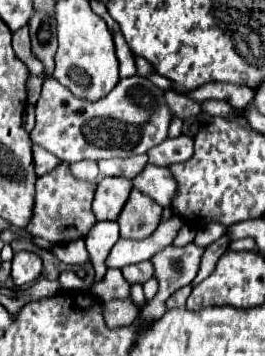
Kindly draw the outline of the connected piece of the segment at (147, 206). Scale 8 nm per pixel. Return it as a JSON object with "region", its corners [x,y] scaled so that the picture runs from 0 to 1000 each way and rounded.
{"region":[[[498,531],[468,593],[438,615],[453,632],[453,666],[543,671],[574,660],[604,626],[604,593],[611,581],[581,559],[558,559],[558,548]]]}

